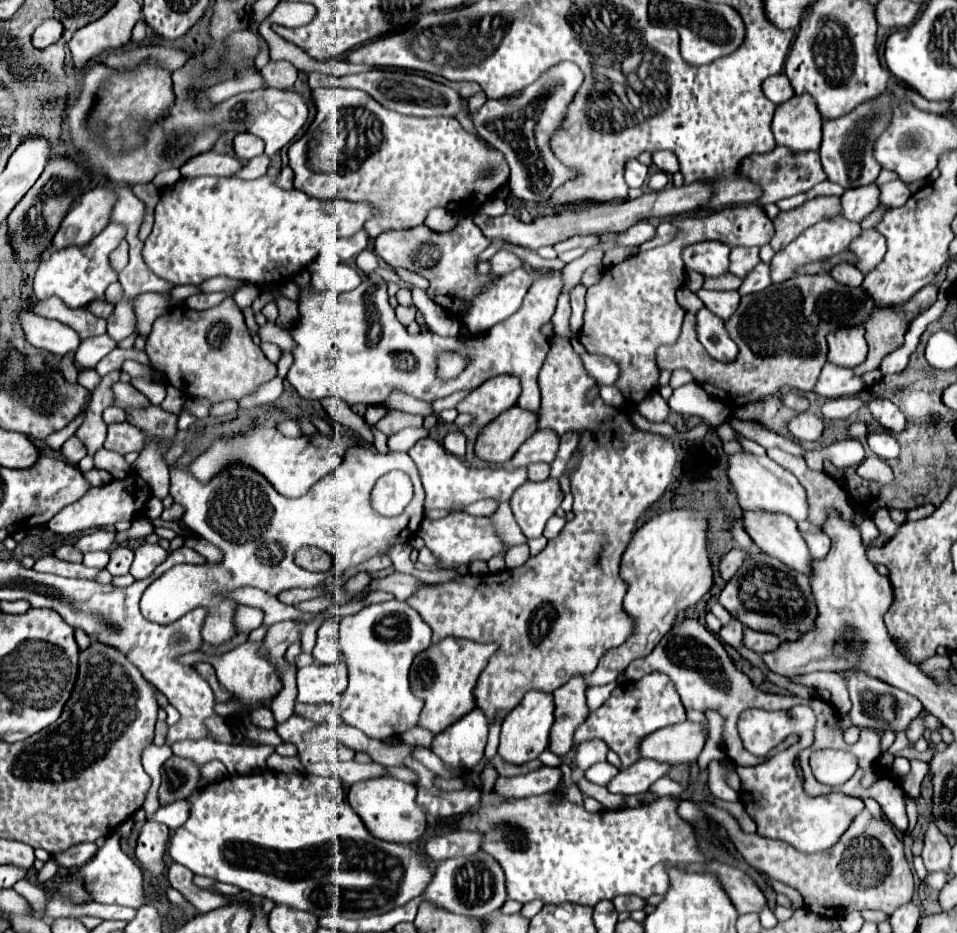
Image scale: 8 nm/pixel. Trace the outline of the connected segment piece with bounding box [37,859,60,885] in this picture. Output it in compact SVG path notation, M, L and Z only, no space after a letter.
M53 860L45 863L44 867L37 873L38 885L43 885L46 881L52 879L58 872L60 866Z

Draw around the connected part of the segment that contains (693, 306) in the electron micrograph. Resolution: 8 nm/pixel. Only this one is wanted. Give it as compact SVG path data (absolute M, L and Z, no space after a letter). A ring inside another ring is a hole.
M687 287L683 289L679 289L677 291L677 301L679 301L679 305L687 311L687 313L697 313L701 307L703 307L703 301L693 293L693 291L689 291Z

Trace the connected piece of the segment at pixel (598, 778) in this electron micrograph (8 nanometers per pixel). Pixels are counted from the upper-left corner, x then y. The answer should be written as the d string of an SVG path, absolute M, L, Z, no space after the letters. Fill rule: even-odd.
M603 761L603 763L597 763L597 765L593 765L591 769L587 769L587 771L585 771L585 777L587 777L589 781L593 781L593 783L605 787L607 781L611 781L617 773L619 773L617 767L613 767L611 763Z

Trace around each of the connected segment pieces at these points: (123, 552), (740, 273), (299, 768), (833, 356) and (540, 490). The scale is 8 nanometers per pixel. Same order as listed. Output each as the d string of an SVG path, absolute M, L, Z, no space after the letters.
M115 547L109 553L111 553L111 561L107 565L107 571L111 575L127 575L133 563L133 551L129 547Z
M735 247L731 249L731 265L729 271L733 275L737 275L739 279L745 279L745 275L749 275L749 271L761 263L759 259L759 249L757 247Z
M277 753L267 759L267 767L277 773L305 773L305 767L299 763L297 757L281 757Z
M849 327L849 329L839 329L837 333L829 333L827 363L847 369L853 369L859 363L863 363L863 359L867 357L867 341L863 333L865 333L863 327Z
M549 477L547 481L541 483L527 481L525 485L521 485L513 493L509 505L525 537L533 539L541 537L547 519L555 515L561 501L563 493L559 489L559 481Z

